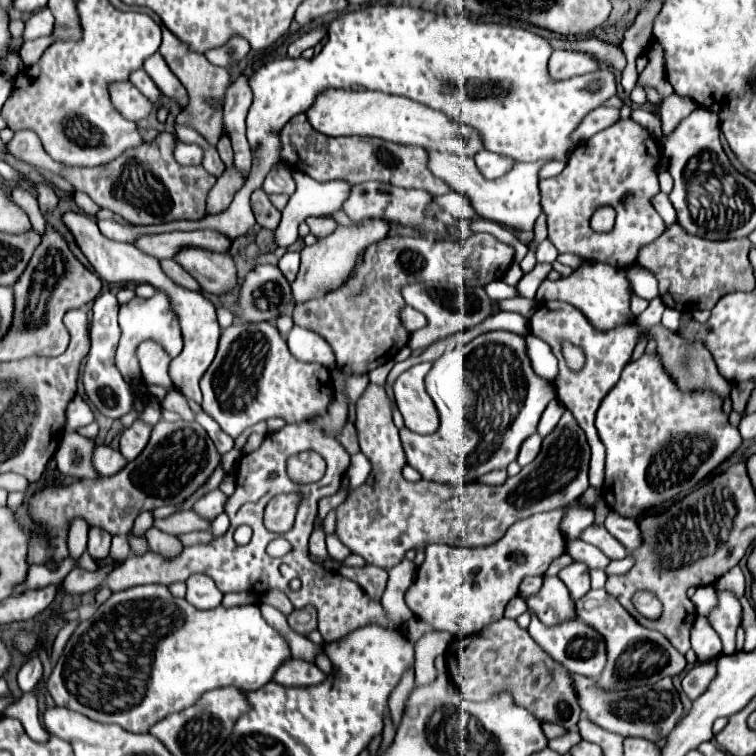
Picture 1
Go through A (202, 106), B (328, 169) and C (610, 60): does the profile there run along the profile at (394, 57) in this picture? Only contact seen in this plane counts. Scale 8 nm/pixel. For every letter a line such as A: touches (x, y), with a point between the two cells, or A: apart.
A: apart
B: touches (291, 118)
C: touches (550, 43)

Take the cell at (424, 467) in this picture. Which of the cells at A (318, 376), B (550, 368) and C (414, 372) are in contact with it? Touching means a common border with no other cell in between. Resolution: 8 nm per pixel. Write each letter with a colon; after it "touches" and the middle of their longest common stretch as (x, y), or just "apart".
A: apart
B: touches (531, 363)
C: touches (438, 419)

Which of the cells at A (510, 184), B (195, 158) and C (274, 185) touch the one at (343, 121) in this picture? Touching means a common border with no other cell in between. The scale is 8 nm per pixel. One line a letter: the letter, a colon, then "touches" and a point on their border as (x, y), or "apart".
A: touches (451, 153)
B: apart
C: apart

